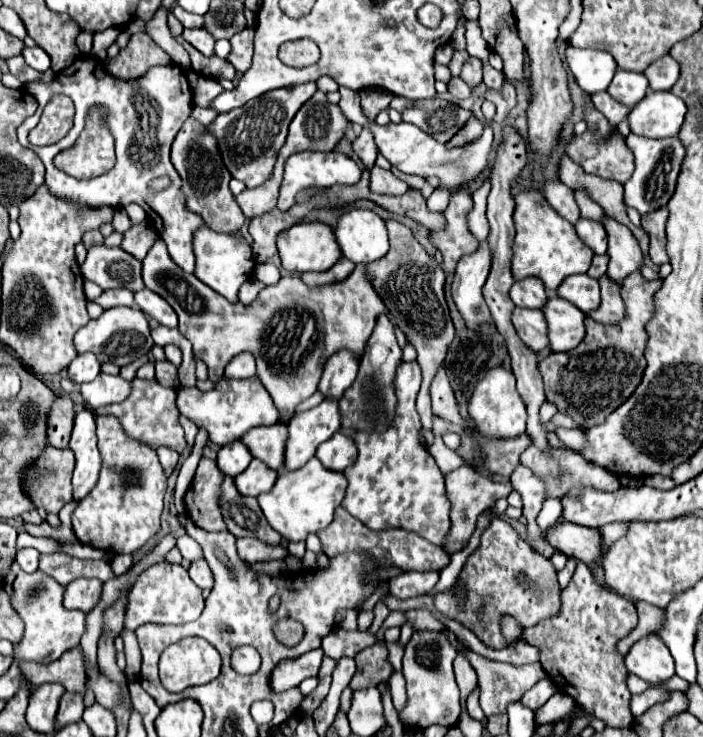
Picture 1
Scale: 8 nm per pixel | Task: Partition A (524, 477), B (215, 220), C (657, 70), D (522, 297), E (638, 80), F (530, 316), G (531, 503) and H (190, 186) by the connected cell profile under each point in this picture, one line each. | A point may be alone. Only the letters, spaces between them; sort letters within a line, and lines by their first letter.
A G
B H
C
D
E
F

